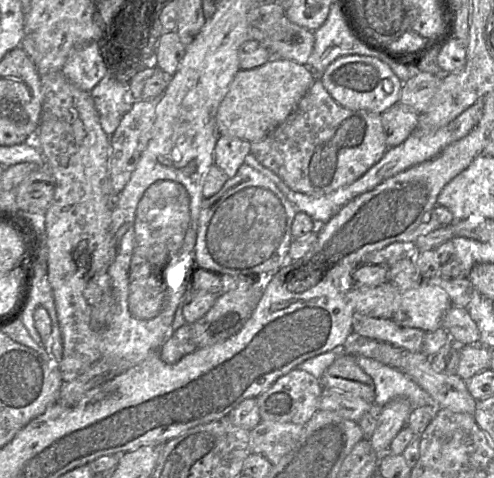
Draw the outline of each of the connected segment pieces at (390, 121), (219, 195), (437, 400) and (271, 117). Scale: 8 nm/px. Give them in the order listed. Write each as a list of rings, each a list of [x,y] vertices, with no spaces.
[[[399,102],[381,114],[385,141],[394,147],[403,143],[416,129],[419,113]]]
[[[243,163],[236,175],[229,178],[215,195],[202,201],[194,248],[195,267],[219,274],[266,280],[287,262],[296,213],[297,208],[269,178]]]
[[[351,335],[343,344],[341,352],[353,356],[364,356],[374,359],[389,367],[402,372],[415,383],[417,383],[431,398],[432,404],[437,408],[446,408],[458,413],[474,415],[477,401],[469,393],[466,381],[457,374],[448,375],[435,370],[430,362],[430,357],[423,352],[410,352],[408,350],[393,346],[359,335]]]
[[[273,57],[265,64],[250,70],[240,69],[217,111],[219,135],[250,143],[264,139],[295,110],[314,81],[306,65],[281,57]]]

